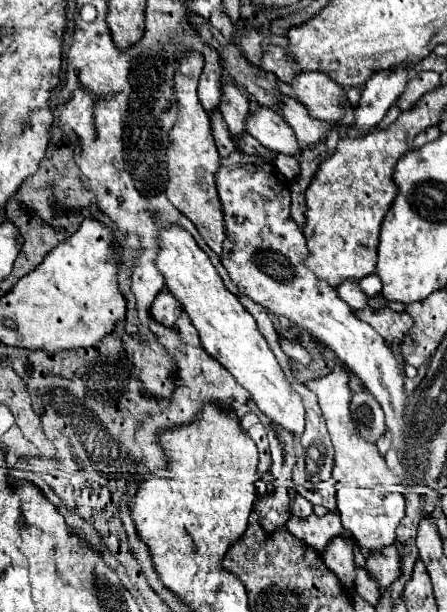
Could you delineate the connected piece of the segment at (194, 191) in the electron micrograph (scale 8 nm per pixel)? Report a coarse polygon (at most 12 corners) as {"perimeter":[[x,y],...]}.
{"perimeter":[[202,54],[176,70],[168,200],[222,258],[220,158],[196,86]]}

